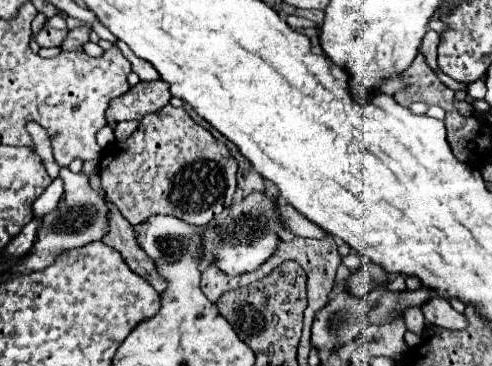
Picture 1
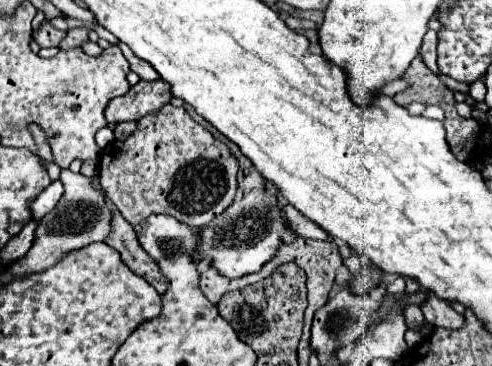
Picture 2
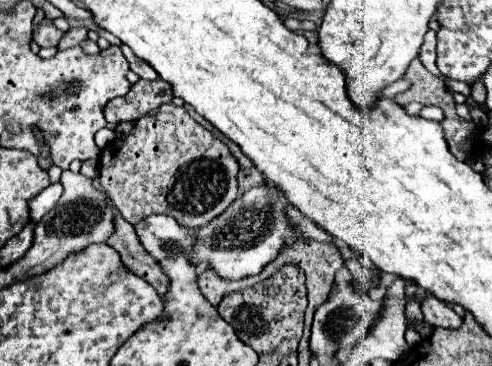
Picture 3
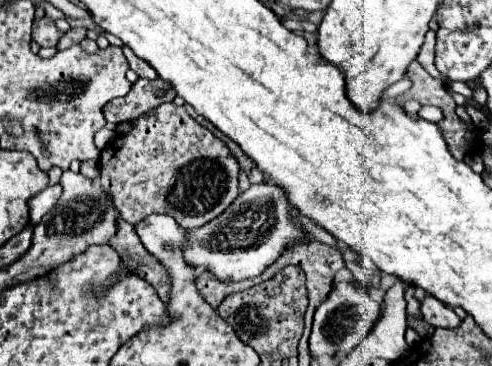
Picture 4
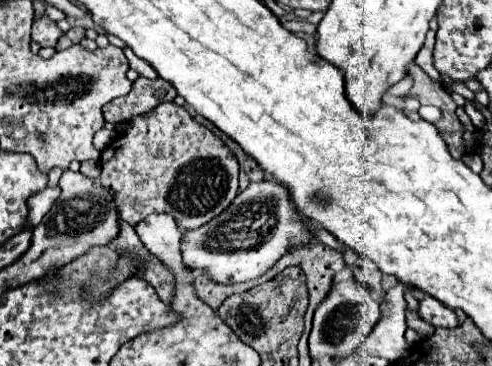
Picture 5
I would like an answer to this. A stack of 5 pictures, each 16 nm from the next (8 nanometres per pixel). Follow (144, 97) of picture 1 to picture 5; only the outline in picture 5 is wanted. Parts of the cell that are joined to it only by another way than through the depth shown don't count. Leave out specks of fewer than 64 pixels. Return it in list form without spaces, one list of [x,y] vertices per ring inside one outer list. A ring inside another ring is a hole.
[[[138,78],[132,90],[126,96],[116,98],[110,104],[106,104],[102,108],[102,114],[106,122],[128,122],[136,116],[150,112],[162,102],[172,102],[174,98],[176,98],[176,90],[166,80]]]

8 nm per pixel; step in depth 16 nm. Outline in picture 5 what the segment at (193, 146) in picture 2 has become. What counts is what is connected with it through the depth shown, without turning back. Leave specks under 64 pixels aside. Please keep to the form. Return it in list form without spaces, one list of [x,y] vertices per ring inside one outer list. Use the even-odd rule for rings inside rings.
[[[166,102],[160,104],[160,108],[130,120],[128,124],[128,132],[114,138],[100,156],[100,184],[114,194],[122,220],[136,226],[146,216],[164,212],[176,220],[178,228],[192,230],[204,226],[232,204],[238,194],[238,160],[230,148],[216,134],[198,124],[184,106]]]

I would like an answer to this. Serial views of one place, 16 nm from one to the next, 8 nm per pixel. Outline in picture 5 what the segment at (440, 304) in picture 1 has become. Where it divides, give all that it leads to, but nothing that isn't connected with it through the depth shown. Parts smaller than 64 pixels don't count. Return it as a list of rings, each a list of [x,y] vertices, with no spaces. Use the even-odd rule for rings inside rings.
[[[424,296],[420,300],[418,312],[420,312],[422,320],[426,320],[432,326],[442,326],[442,328],[456,328],[458,326],[458,316],[454,314],[454,310],[448,306],[442,306],[432,296]]]

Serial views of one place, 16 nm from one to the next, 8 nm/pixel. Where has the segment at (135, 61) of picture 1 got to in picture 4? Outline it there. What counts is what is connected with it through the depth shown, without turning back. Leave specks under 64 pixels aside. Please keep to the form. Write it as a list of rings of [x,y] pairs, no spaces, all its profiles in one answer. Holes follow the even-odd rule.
[[[122,46],[122,52],[124,52],[124,56],[130,60],[130,68],[140,76],[140,78],[148,78],[148,80],[154,80],[154,78],[158,78],[158,74],[156,74],[156,70],[148,64],[148,62],[144,62],[144,60],[140,60],[128,46]]]

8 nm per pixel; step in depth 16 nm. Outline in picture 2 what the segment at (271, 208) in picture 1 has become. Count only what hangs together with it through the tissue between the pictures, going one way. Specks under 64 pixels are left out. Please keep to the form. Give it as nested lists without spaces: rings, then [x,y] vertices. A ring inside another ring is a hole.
[[[252,190],[242,200],[236,200],[202,230],[198,260],[208,260],[228,278],[258,272],[260,266],[276,254],[288,230],[280,214],[280,200],[278,194],[266,194],[266,190]]]

